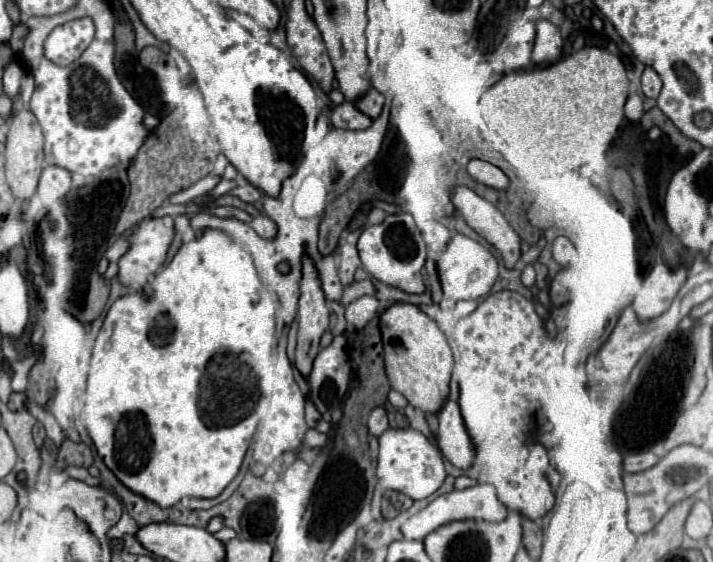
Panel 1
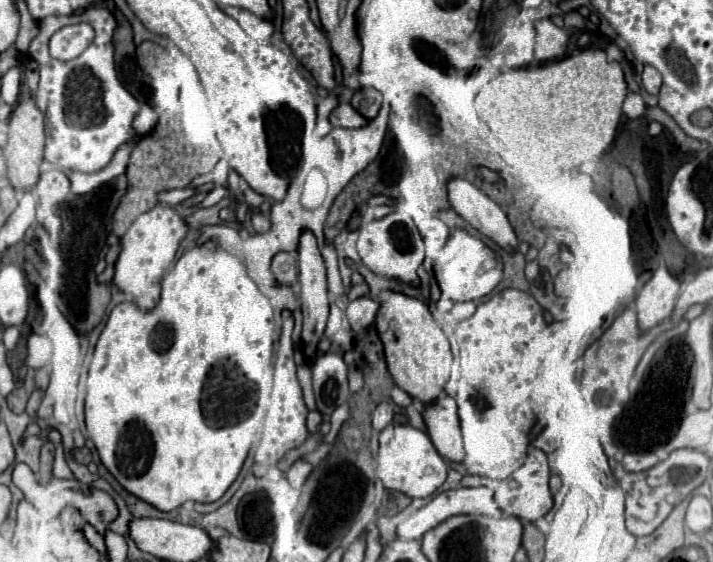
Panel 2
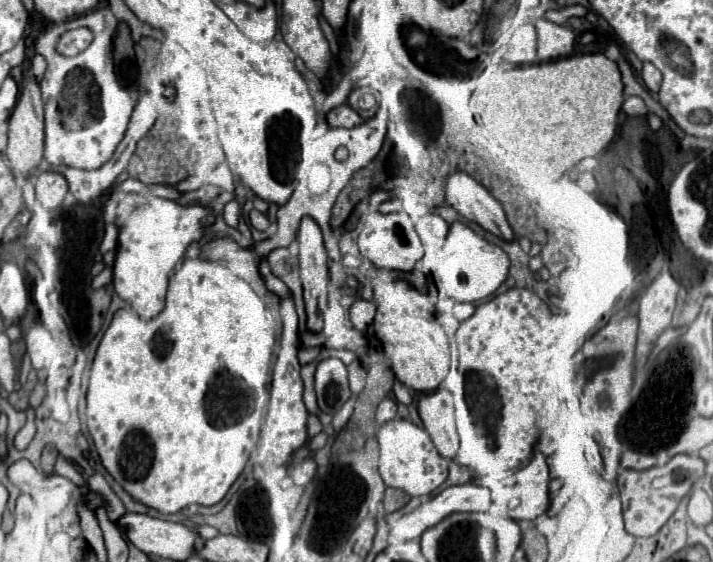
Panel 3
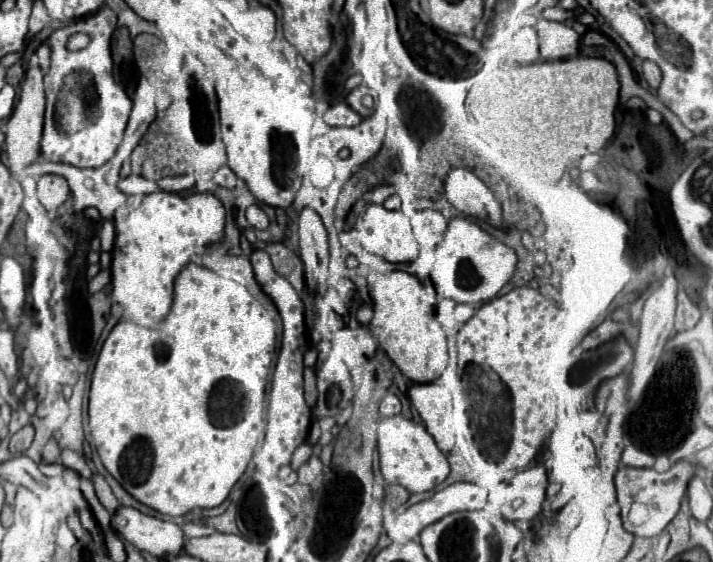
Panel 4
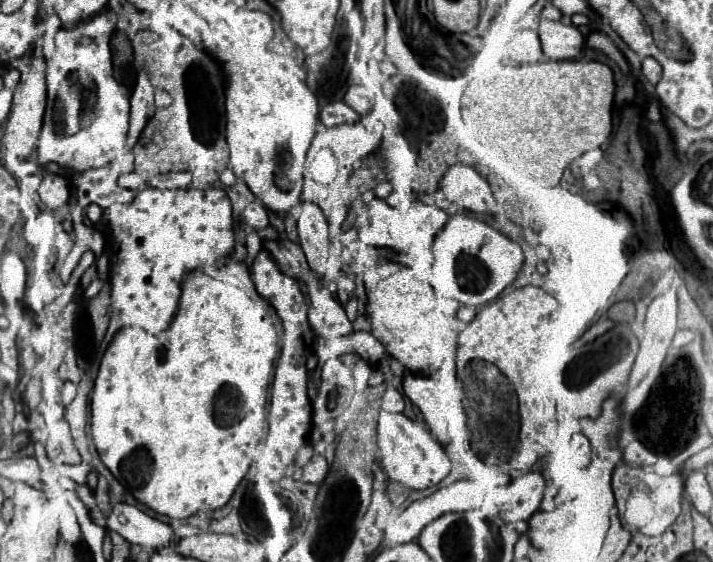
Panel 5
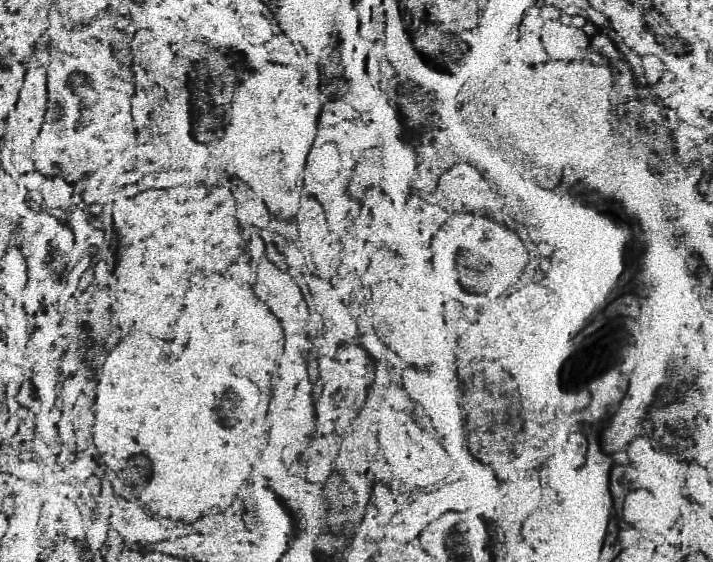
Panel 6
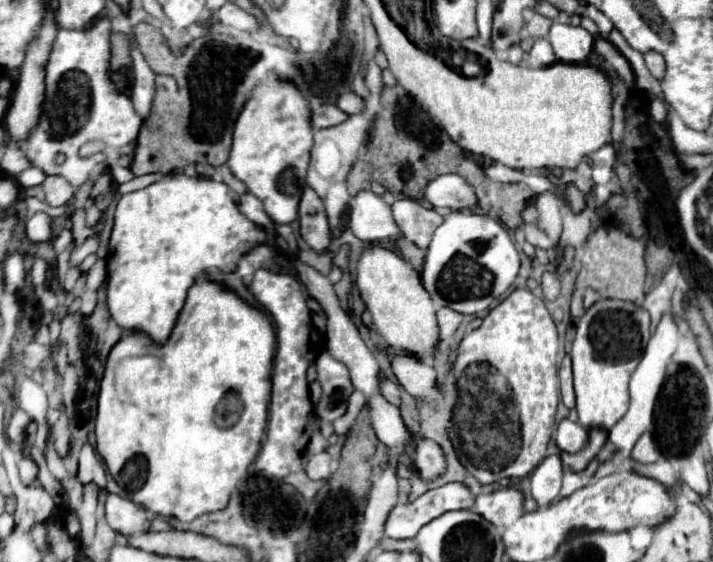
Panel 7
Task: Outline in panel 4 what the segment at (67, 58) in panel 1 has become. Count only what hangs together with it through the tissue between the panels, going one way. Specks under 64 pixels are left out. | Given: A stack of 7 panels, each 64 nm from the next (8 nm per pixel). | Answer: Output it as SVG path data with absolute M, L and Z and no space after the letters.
M78 32L78 34L72 34L72 36L68 38L66 48L68 48L68 50L82 50L82 48L88 46L88 42L90 42L90 36L84 34L84 32Z

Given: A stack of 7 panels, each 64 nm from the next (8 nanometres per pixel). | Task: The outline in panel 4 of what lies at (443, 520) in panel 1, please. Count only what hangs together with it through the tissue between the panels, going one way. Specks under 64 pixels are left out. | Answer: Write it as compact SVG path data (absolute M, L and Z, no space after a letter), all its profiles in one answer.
M456 482L456 484L450 484L442 490L438 490L430 500L424 500L424 502L418 502L414 506L410 506L408 510L404 510L402 514L396 516L394 522L390 522L386 526L386 534L390 536L392 542L410 542L414 538L418 538L418 534L430 526L432 522L438 522L440 518L452 514L452 512L460 512L460 510L482 510L486 506L486 498L488 498L488 490L476 486L476 484L470 484L470 482Z

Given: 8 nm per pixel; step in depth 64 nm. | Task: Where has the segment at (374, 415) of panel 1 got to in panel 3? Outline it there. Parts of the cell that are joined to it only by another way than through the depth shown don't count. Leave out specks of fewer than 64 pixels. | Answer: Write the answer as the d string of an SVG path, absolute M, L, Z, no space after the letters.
M384 398L376 408L376 424L384 426L386 422L390 422L394 418L396 418L396 400Z

